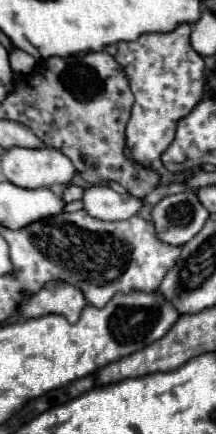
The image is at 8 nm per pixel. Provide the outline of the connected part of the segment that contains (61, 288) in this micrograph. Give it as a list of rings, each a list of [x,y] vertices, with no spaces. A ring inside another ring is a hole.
[[[48,282],[40,292],[36,292],[30,300],[20,304],[24,318],[40,318],[46,314],[62,314],[68,320],[76,322],[80,318],[82,308],[86,306],[84,294],[80,288],[68,282]]]

